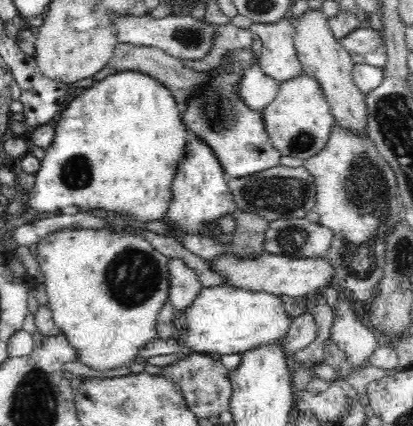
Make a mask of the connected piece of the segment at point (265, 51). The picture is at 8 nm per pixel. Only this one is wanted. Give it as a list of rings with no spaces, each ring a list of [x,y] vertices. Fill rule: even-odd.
[[[290,17],[269,25],[254,23],[250,32],[261,39],[258,64],[269,78],[281,84],[304,73],[294,44],[295,22]]]

